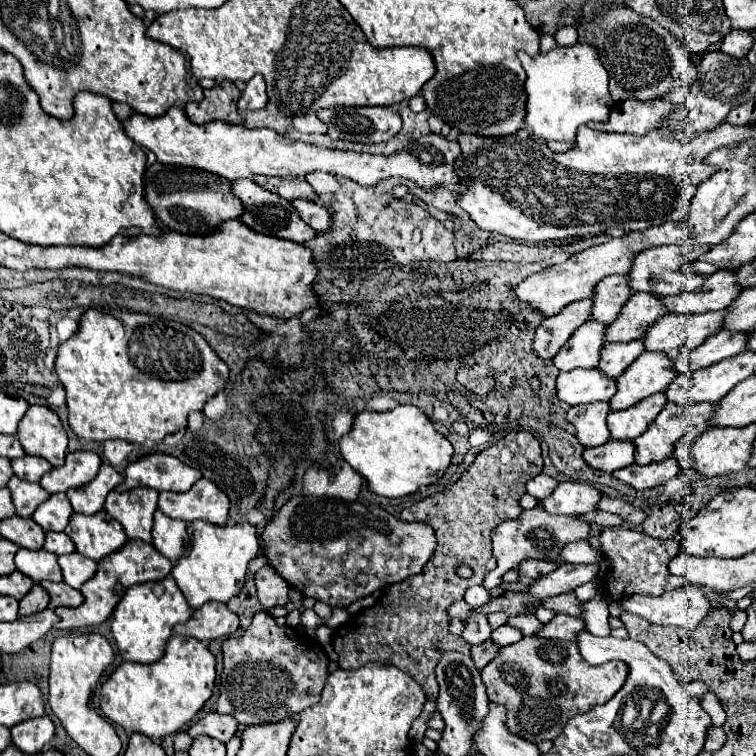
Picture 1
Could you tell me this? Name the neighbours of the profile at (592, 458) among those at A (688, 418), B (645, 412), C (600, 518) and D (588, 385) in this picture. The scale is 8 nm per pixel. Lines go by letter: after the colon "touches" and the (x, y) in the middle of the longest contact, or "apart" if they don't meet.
A: touches (633, 451)
B: touches (620, 440)
C: apart
D: apart

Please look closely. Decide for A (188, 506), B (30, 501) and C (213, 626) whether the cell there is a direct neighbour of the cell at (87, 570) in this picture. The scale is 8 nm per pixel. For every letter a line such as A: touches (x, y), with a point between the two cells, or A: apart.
A: apart
B: apart
C: apart

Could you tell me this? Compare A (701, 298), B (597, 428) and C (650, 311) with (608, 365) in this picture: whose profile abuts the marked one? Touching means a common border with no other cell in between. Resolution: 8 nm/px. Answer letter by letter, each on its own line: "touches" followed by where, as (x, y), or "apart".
A: apart
B: apart
C: touches (624, 342)

